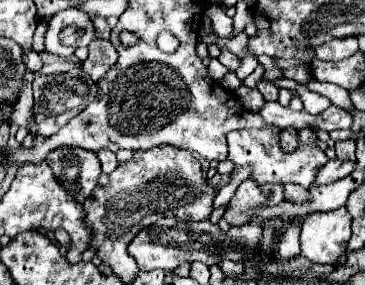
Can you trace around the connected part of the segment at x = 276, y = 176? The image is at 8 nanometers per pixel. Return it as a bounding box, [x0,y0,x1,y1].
[227,127,327,187]

